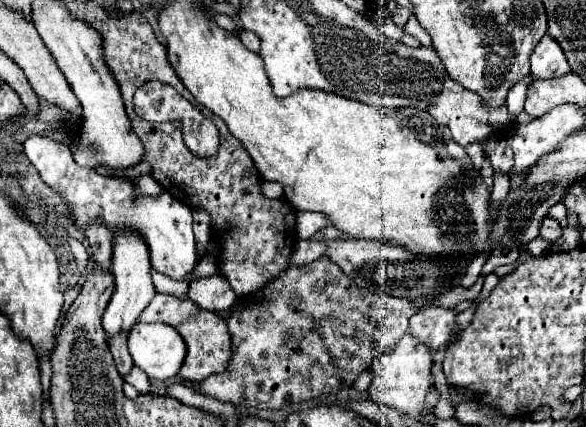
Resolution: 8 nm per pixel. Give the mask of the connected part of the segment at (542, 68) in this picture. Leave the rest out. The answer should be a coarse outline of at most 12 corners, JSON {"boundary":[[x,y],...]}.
{"boundary":[[544,35],[532,53],[530,75],[552,79],[570,73],[560,45]]}

